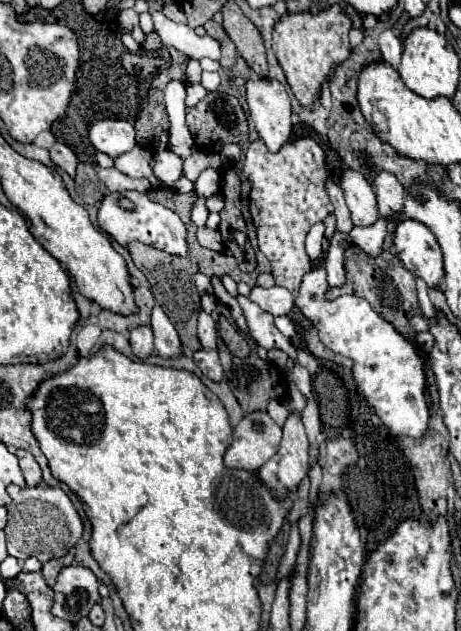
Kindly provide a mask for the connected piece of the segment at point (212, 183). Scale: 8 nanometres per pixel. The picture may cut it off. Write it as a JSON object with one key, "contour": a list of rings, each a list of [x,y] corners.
{"contour":[[[207,168],[201,172],[201,176],[195,182],[195,192],[201,196],[213,196],[219,192],[219,174],[213,168]]]}

